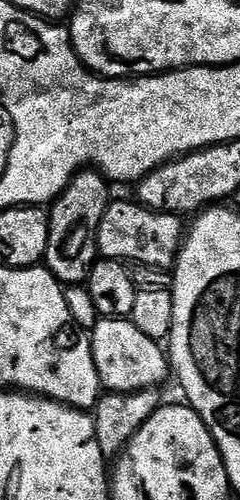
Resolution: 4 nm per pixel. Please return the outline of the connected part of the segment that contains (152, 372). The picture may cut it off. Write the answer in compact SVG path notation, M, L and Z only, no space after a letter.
M104 318L94 326L88 338L94 357L94 372L97 381L102 381L102 390L111 394L131 394L141 390L161 387L161 382L171 377L172 367L167 351L156 340L144 336L136 324L125 318Z

